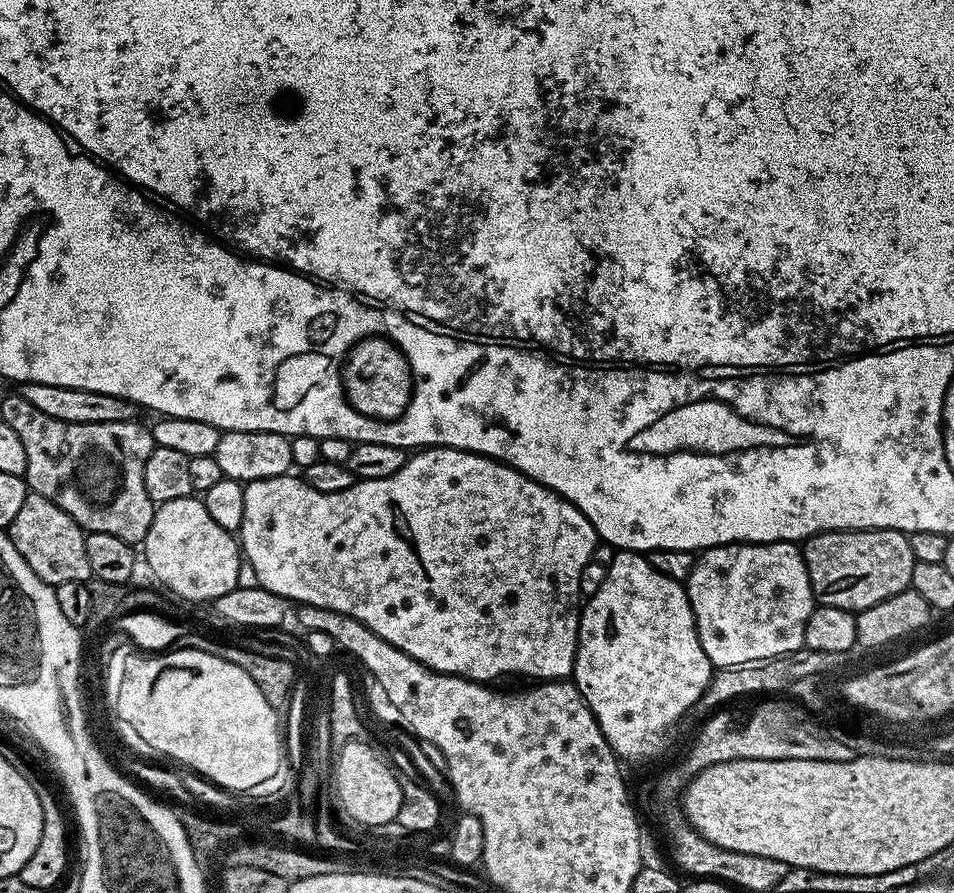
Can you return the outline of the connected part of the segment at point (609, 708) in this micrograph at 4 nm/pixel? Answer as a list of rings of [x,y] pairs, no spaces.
[[[623,550],[615,553],[616,557],[608,564],[608,573],[604,581],[596,588],[596,593],[583,605],[582,612],[585,617],[596,616],[596,636],[581,635],[576,643],[576,661],[572,664],[571,679],[577,690],[580,691],[582,699],[588,703],[588,709],[594,714],[602,734],[608,740],[608,744],[621,761],[627,760],[652,760],[664,748],[664,735],[683,718],[689,711],[695,709],[696,703],[702,698],[708,683],[712,681],[713,667],[702,650],[702,642],[698,638],[698,630],[694,622],[692,607],[688,601],[687,587],[681,581],[670,578],[658,570],[654,570],[651,559],[647,555],[638,552],[625,552]]]

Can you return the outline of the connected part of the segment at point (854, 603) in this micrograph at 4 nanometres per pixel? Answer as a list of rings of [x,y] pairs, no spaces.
[[[857,528],[850,532],[819,532],[817,536],[809,536],[803,541],[802,551],[806,570],[810,574],[812,598],[817,605],[834,606],[855,614],[911,589],[916,559],[910,550],[907,535],[898,530]]]

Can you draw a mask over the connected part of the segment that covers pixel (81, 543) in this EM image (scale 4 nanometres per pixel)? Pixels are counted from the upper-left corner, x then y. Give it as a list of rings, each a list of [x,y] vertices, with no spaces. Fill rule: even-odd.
[[[29,491],[26,502],[22,502],[22,510],[18,510],[14,522],[6,531],[14,542],[18,554],[26,558],[26,566],[30,566],[30,570],[34,570],[34,574],[38,574],[38,578],[42,578],[48,584],[55,586],[62,582],[88,582],[93,579],[90,561],[86,559],[84,529],[78,522],[74,522],[74,518],[70,518],[70,514],[66,514],[66,510],[62,510],[62,506],[58,506],[50,498],[42,498],[42,494]]]

